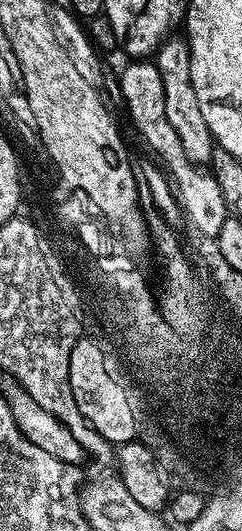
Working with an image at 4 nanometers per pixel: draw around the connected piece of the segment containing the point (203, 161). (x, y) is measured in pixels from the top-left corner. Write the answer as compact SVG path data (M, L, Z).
M168 36L154 54L155 65L161 71L161 87L165 87L165 115L173 131L181 138L181 147L194 165L206 166L210 162L216 143L215 137L205 124L201 115L201 106L197 103L197 91L193 91L193 75L189 75L189 47L186 36Z

